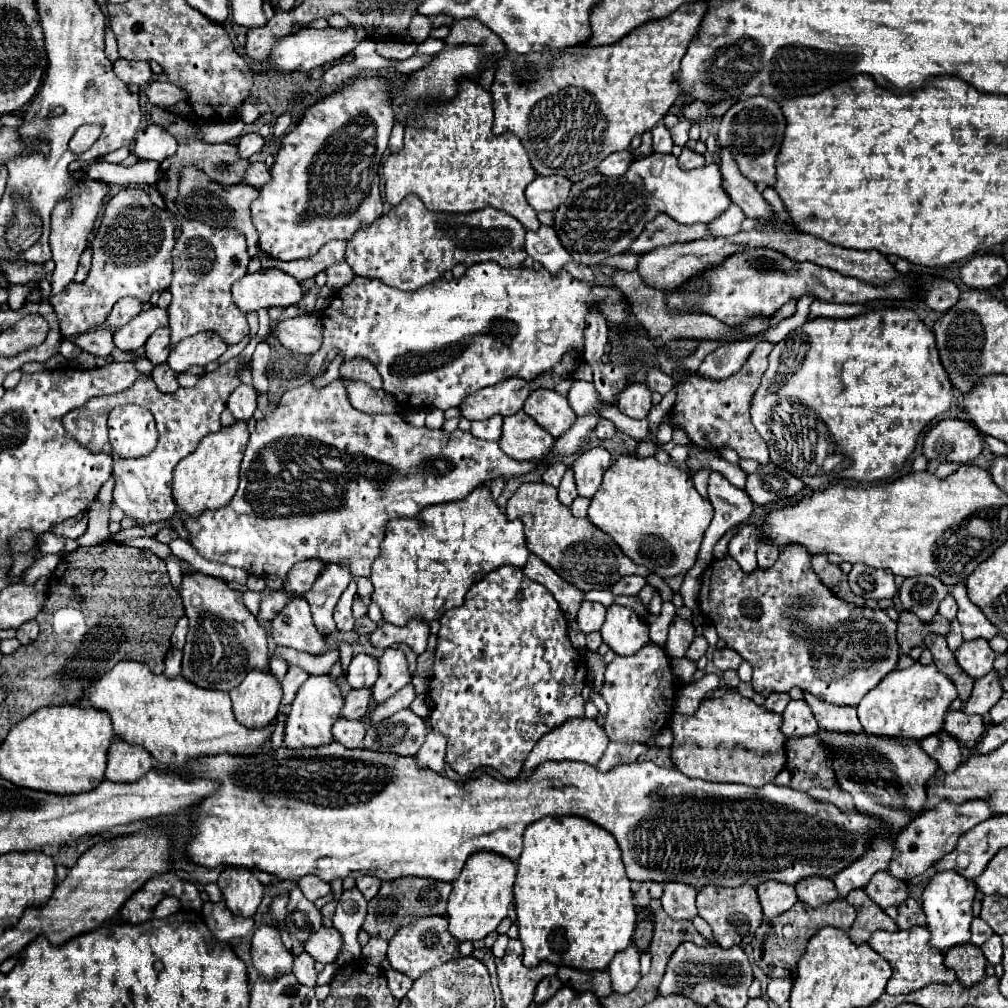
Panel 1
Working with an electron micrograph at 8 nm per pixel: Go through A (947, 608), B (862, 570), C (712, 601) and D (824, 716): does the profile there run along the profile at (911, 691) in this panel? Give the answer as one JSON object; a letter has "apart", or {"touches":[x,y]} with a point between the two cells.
{"A":"apart","B":"apart","C":{"touches":[875,685]},"D":{"touches":[858,720]}}

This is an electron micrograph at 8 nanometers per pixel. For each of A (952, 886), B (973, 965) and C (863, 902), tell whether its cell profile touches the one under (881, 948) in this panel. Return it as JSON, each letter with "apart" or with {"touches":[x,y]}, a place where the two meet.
{"A":{"touches":[929,939]},"B":{"touches":[948,966]},"C":{"touches":[883,930]}}

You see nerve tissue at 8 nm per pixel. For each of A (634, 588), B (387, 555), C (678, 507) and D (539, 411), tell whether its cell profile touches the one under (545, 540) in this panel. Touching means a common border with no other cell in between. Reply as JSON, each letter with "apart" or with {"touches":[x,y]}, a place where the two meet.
{"A":{"touches":[627,575]},"B":{"touches":[522,527]},"C":{"touches":[618,545]},"D":"apart"}

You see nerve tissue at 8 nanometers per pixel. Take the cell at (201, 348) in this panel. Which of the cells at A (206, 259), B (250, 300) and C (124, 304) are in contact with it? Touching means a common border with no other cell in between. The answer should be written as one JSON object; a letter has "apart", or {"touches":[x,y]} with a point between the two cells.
{"A":{"touches":[202,331]},"B":"apart","C":"apart"}

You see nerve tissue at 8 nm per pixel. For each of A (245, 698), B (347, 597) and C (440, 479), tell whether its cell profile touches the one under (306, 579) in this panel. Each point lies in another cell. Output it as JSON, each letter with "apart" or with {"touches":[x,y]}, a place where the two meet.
{"A":"apart","B":"apart","C":{"touches":[304,560]}}

